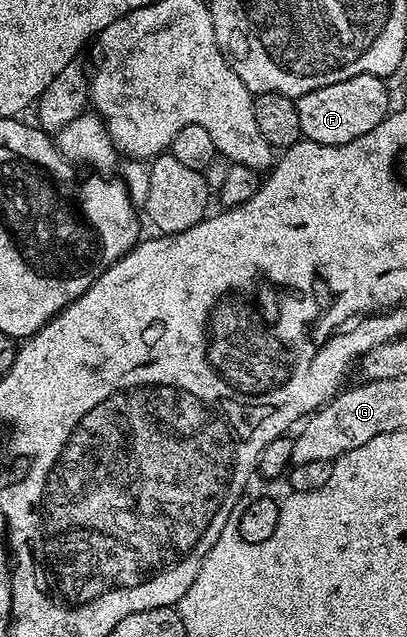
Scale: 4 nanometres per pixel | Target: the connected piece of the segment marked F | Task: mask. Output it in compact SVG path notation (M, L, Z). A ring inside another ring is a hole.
M370 74L351 76L351 80L343 80L339 84L327 84L323 88L315 88L295 99L299 108L299 128L304 141L315 144L338 146L351 144L351 140L359 140L359 136L367 136L371 128L379 125L389 113L389 90L386 79L376 78Z

